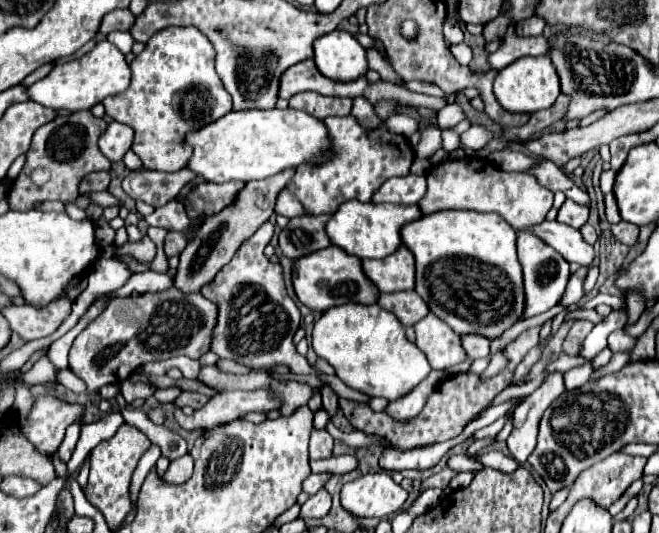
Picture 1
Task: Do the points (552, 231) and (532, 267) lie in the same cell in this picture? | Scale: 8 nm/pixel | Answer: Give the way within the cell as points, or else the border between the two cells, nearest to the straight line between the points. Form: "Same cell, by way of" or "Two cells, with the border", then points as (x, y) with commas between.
Two cells, with the border (524, 230), (544, 240), (549, 246), (560, 252), (563, 258), (570, 263)

